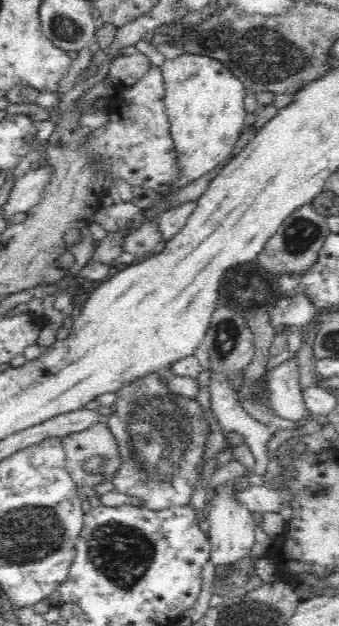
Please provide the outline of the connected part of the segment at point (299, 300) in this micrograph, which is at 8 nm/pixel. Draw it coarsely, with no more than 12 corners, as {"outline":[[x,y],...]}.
{"outline":[[306,293],[280,299],[272,327],[306,326],[318,310]]}

